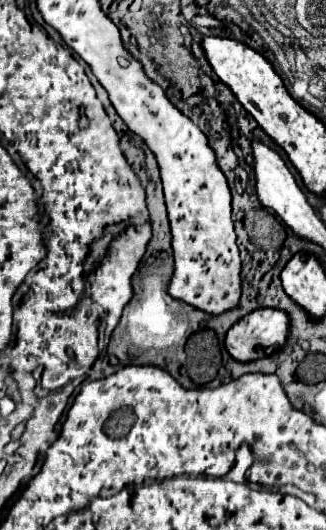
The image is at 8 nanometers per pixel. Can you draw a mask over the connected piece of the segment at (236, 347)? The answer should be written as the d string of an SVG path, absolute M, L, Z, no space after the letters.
M257 308L231 326L225 338L227 352L239 362L251 362L265 356L265 348L285 344L291 332L287 312L277 308Z

